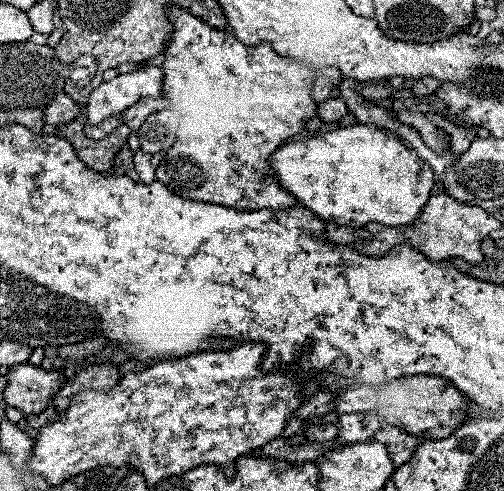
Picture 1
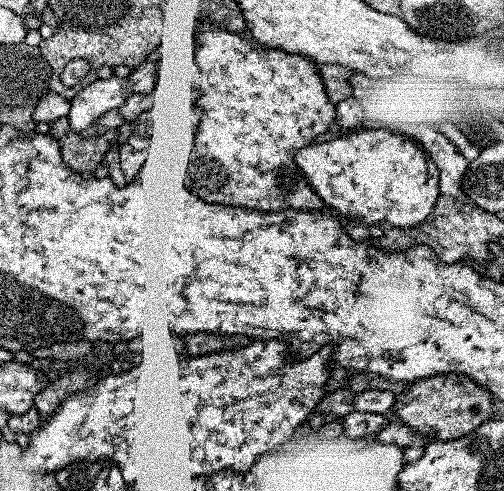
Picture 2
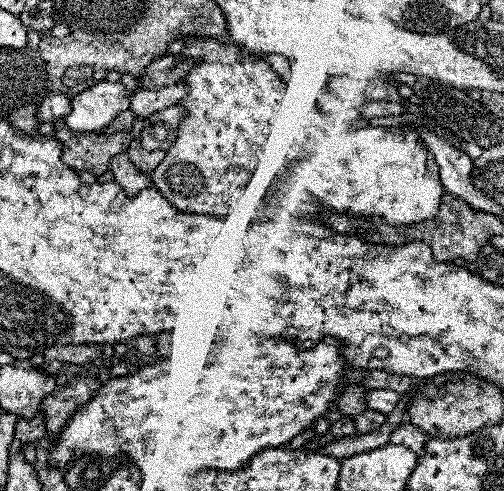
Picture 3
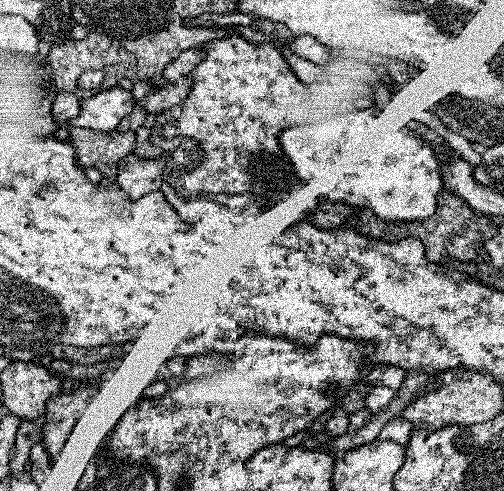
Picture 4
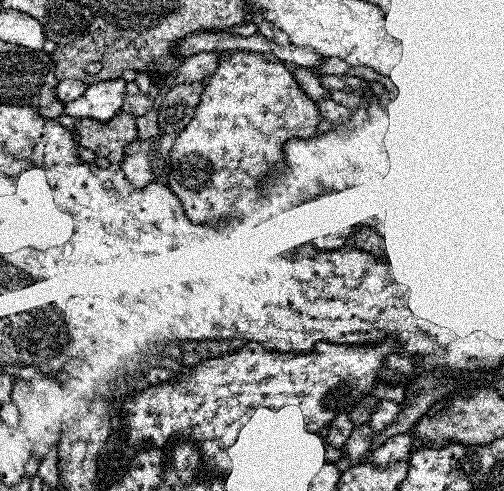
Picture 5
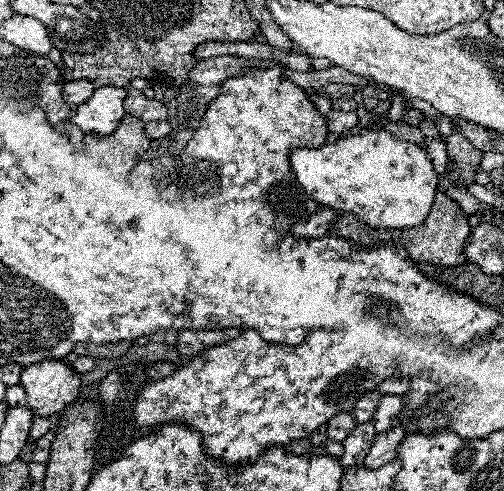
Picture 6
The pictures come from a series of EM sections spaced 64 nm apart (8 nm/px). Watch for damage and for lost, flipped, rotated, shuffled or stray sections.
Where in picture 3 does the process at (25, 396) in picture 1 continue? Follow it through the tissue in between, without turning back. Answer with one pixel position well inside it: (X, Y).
(20, 389)

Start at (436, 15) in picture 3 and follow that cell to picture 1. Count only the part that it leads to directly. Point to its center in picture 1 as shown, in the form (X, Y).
(415, 0)

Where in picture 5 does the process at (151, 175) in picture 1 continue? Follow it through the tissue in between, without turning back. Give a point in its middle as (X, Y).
(147, 126)

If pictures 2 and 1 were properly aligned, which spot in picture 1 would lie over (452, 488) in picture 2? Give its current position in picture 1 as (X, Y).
(440, 488)

